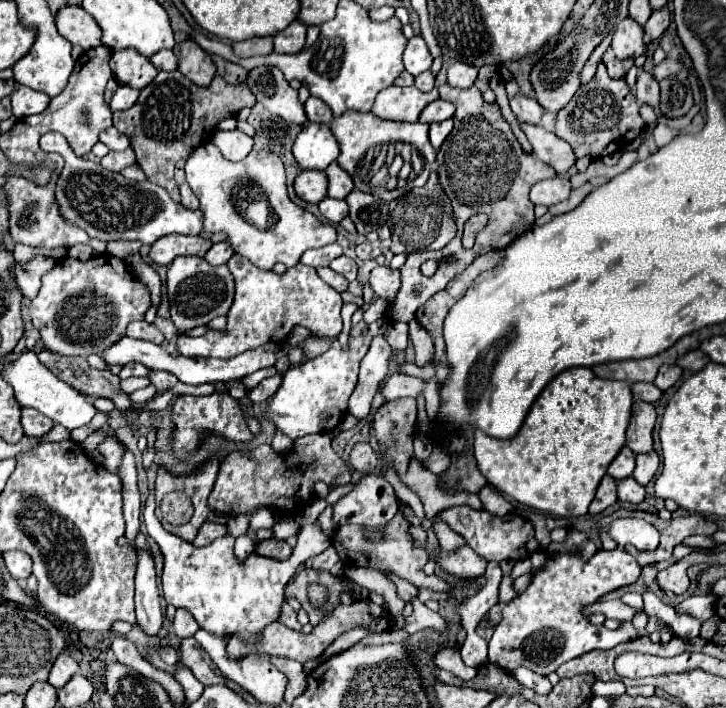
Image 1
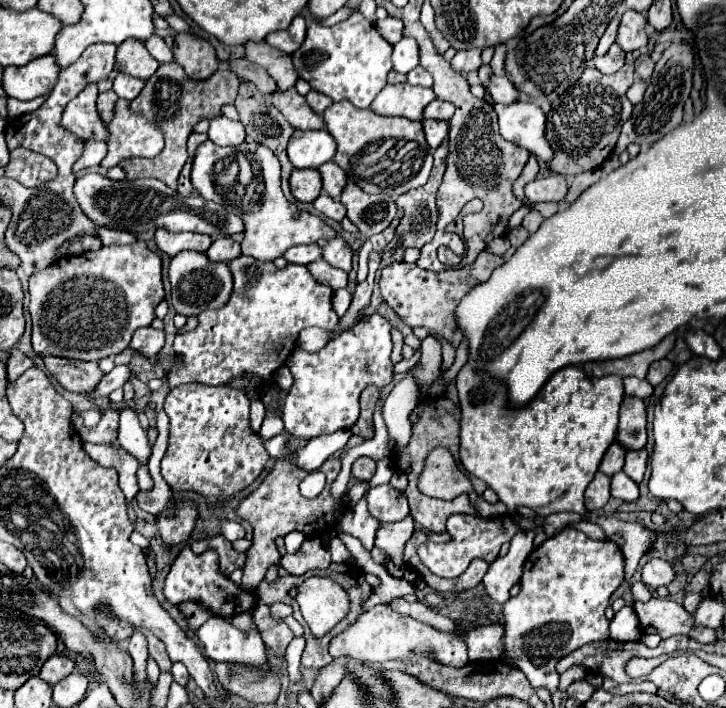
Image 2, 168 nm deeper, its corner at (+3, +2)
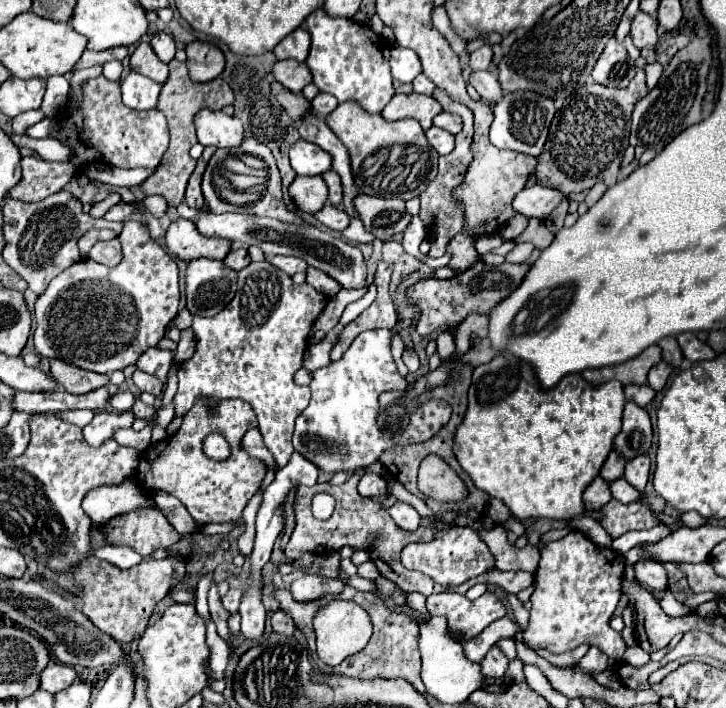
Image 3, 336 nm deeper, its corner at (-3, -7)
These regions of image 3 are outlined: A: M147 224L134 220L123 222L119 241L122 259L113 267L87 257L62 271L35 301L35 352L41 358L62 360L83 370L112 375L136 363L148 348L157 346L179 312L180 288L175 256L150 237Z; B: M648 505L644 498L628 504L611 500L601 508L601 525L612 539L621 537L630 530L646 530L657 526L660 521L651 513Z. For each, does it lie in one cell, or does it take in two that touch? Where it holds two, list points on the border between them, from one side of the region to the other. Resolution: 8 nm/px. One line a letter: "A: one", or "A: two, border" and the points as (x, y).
A: one
B: one

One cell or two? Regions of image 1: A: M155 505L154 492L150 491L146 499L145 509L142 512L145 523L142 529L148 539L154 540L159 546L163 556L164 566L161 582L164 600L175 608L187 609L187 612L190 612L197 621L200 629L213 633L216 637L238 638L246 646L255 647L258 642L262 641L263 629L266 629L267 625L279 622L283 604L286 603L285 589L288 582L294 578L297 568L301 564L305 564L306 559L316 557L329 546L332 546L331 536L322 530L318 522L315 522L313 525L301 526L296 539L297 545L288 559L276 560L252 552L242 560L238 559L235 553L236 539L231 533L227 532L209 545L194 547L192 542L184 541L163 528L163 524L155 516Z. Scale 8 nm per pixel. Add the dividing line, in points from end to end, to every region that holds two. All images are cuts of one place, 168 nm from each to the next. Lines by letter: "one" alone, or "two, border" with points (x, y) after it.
A: one

